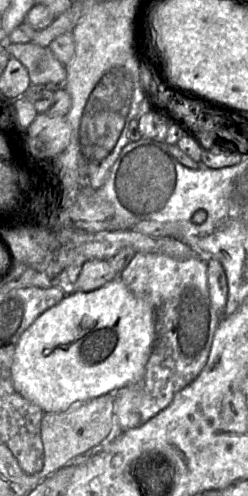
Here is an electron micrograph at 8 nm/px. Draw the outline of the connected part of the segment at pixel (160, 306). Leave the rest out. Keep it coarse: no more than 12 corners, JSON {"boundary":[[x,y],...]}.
{"boundary":[[136,253],[119,277],[152,306],[143,379],[113,394],[106,441],[168,407],[221,320],[207,262]]}

